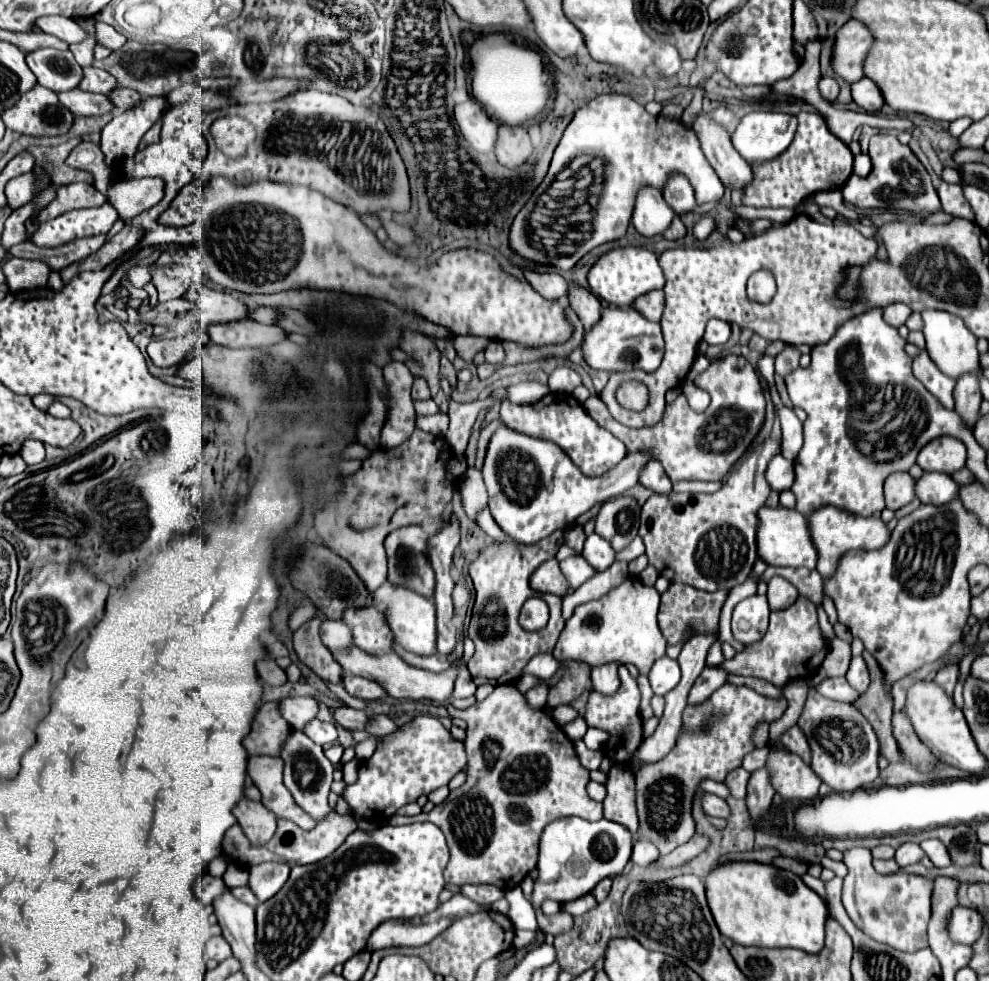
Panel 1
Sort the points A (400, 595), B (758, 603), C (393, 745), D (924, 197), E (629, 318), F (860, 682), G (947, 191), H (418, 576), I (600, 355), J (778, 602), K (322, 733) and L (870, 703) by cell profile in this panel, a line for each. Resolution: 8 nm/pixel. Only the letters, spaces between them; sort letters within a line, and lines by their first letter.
A
B
C
D
E I
F
G
H
J
K
L

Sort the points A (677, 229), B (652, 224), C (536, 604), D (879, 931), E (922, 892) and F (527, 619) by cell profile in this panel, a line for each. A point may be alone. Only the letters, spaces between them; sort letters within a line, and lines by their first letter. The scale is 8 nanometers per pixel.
A
B
C F
D E

